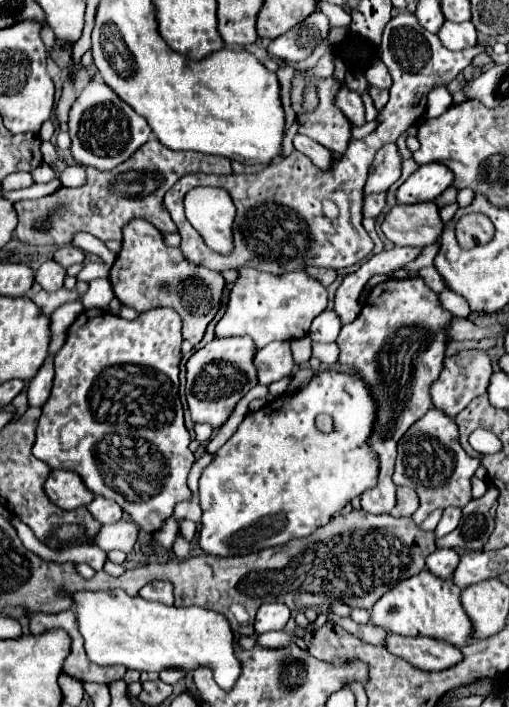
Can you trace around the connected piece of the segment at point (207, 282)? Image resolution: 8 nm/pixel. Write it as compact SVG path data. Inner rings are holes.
M131 221L127 227L123 227L123 247L111 267L109 281L119 301L139 313L151 307L175 309L183 319L183 339L187 339L191 345L197 345L203 339L209 321L219 309L225 285L221 273L195 267L183 259L177 247L165 247L161 233L147 221ZM163 283L169 287L167 291L161 289Z

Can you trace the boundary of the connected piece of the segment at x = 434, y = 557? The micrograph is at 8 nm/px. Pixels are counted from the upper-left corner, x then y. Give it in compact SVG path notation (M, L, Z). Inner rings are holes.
M437 549L431 555L427 555L427 569L439 579L449 579L457 563L459 555L455 553L455 549Z

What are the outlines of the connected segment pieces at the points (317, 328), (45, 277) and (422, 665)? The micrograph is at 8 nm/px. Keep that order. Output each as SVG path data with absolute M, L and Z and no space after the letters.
M333 309L323 311L319 317L313 319L311 325L311 339L313 341L335 341L341 331L341 319Z
M47 261L39 267L35 281L45 289L45 291L55 291L63 287L63 279L65 279L65 269L53 261Z
M387 635L387 651L405 659L419 671L445 671L463 661L463 653L449 643L437 639L401 639L399 635Z

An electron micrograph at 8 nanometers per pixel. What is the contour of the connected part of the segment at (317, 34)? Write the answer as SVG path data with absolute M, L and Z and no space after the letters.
M315 11L307 19L297 23L293 29L273 39L267 51L277 59L301 61L307 59L313 53L313 49L325 41L327 33L329 19L321 11Z

